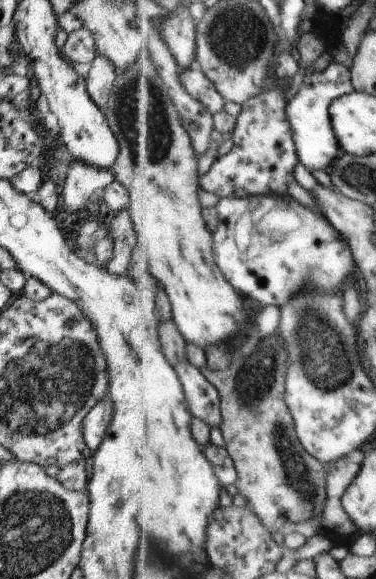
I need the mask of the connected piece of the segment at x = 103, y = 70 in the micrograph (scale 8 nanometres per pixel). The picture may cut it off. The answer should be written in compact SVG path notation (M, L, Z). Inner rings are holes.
M98 54L89 63L90 68L84 79L85 89L92 102L102 109L115 77L115 66L105 56Z

